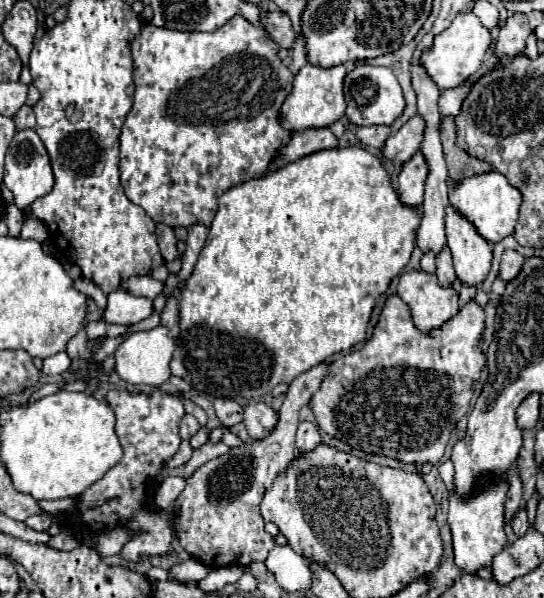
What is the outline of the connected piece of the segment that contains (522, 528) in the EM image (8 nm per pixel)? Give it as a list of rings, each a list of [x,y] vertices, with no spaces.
[[[520,508],[518,510],[518,514],[514,516],[514,520],[512,520],[512,528],[514,528],[514,532],[518,534],[518,536],[524,536],[526,532],[528,532],[528,516],[526,516],[526,508]]]

